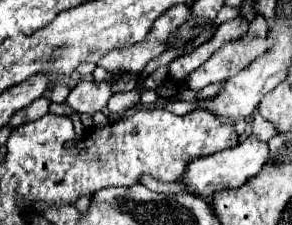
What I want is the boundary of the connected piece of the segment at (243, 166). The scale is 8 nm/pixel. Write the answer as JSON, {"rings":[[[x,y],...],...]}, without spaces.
{"rings":[[[249,135],[243,143],[239,143],[233,149],[225,149],[213,155],[205,155],[205,157],[197,157],[193,161],[189,161],[189,165],[185,167],[185,175],[179,179],[185,187],[187,193],[193,193],[197,197],[209,197],[221,189],[235,189],[241,187],[249,177],[257,175],[261,171],[261,167],[267,163],[269,157],[269,149],[267,143],[259,141],[255,135]]]}

